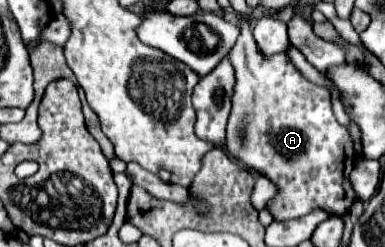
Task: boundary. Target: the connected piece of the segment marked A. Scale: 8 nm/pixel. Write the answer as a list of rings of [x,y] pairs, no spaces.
[[[242,22],[240,28],[240,38],[230,50],[236,86],[226,150],[240,164],[266,176],[276,186],[276,196],[266,204],[276,222],[306,216],[316,208],[326,210],[328,216],[348,214],[356,202],[356,192],[348,178],[356,152],[348,130],[334,118],[330,90],[304,78],[286,54],[266,58],[252,38],[250,24]]]

